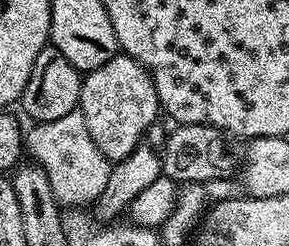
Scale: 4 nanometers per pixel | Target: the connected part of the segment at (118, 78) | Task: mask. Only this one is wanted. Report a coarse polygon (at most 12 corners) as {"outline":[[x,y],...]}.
{"outline":[[121,52],[83,77],[78,109],[111,163],[160,118],[152,76]]}

